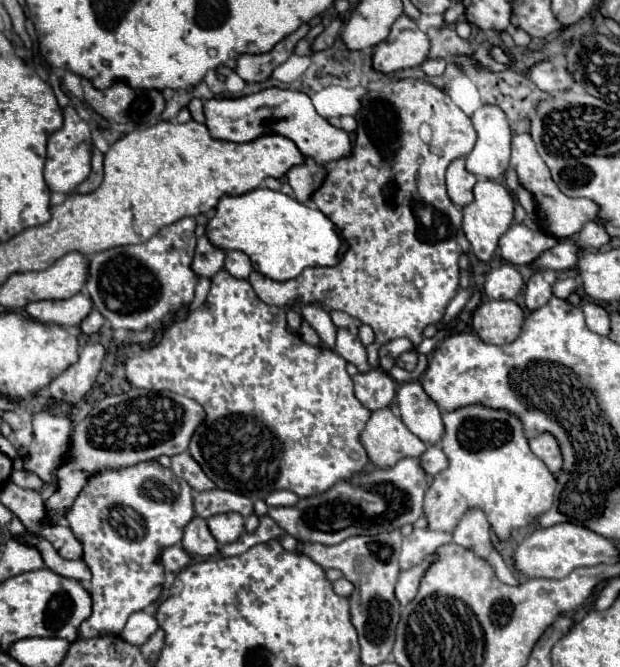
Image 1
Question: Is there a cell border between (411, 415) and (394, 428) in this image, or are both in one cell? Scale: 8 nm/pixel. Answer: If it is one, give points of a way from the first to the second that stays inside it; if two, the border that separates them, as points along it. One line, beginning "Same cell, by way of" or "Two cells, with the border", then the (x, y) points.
Two cells, with the border (399, 415), (405, 426), (428, 445)

